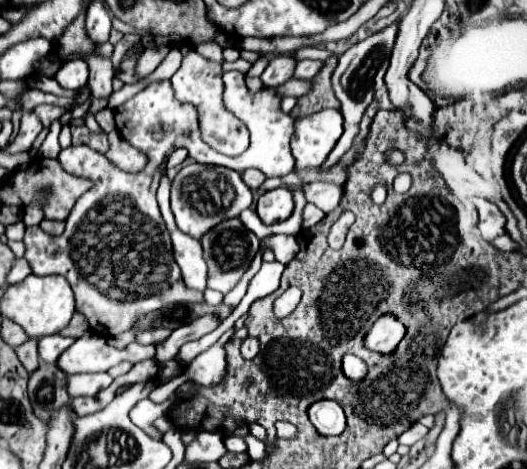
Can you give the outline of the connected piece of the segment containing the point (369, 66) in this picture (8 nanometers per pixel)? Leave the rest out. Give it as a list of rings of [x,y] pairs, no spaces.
[[[399,20],[389,24],[385,30],[379,30],[375,34],[367,36],[365,40],[353,44],[345,54],[339,56],[339,64],[333,72],[333,92],[337,96],[337,100],[341,102],[344,132],[329,156],[327,156],[327,160],[323,162],[323,168],[325,168],[323,172],[329,172],[343,158],[343,154],[353,146],[355,136],[359,132],[359,122],[361,122],[363,112],[371,104],[375,90],[379,90],[383,86],[383,76],[389,68],[389,58],[391,58],[391,50],[393,50],[397,32],[399,32]]]

